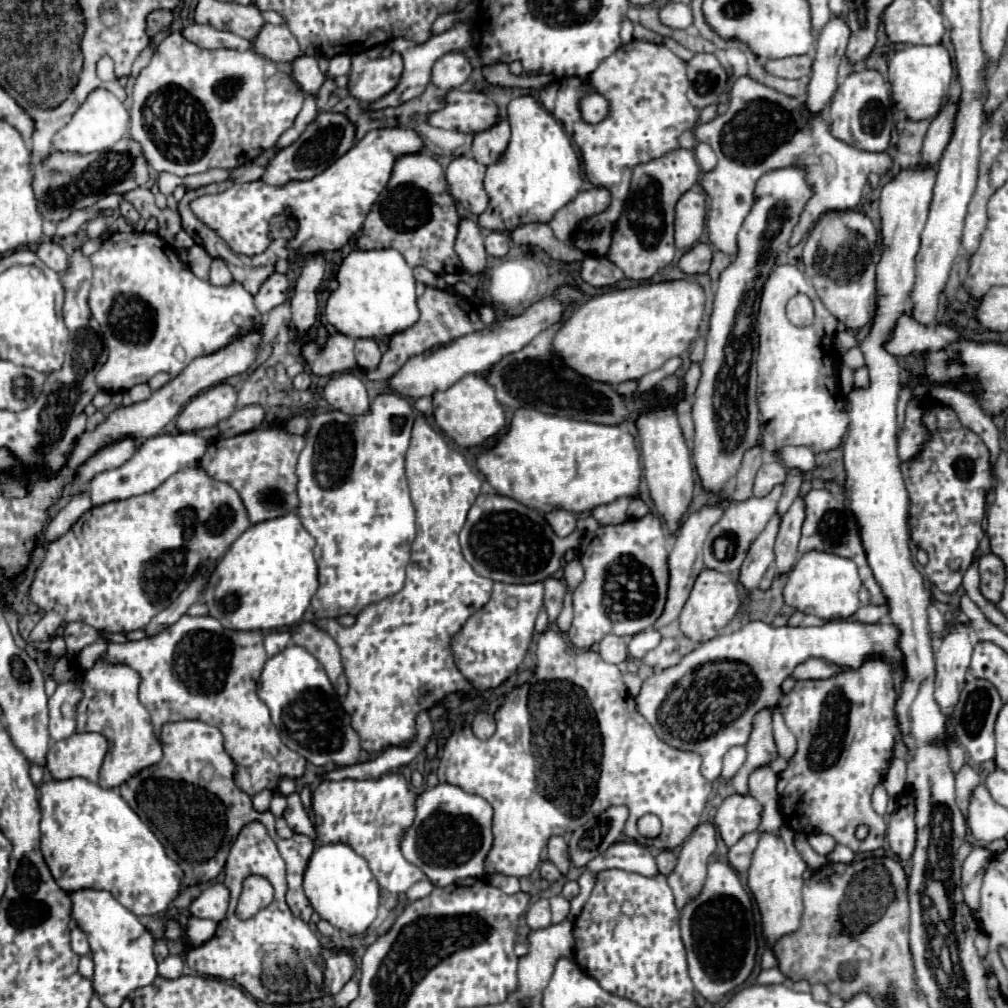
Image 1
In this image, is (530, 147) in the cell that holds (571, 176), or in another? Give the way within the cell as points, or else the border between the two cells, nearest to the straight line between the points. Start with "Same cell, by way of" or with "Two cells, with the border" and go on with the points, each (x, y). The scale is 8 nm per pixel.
Same cell, by way of (542, 166), (529, 148)

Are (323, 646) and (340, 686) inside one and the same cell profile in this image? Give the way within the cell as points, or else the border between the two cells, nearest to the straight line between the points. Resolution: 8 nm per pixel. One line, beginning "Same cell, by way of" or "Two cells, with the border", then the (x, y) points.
Same cell, by way of (333, 655), (335, 682)

